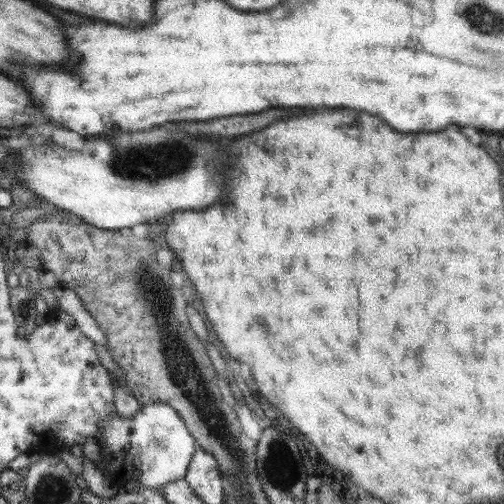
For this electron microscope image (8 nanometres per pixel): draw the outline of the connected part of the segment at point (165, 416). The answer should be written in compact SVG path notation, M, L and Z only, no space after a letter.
M165 403L142 404L131 418L121 418L116 412L108 414L96 427L100 438L97 440L98 451L102 456L102 464L97 465L97 468L110 479L111 484L121 487L127 482L135 482L138 486L161 492L163 486L183 478L198 447L175 409Z

